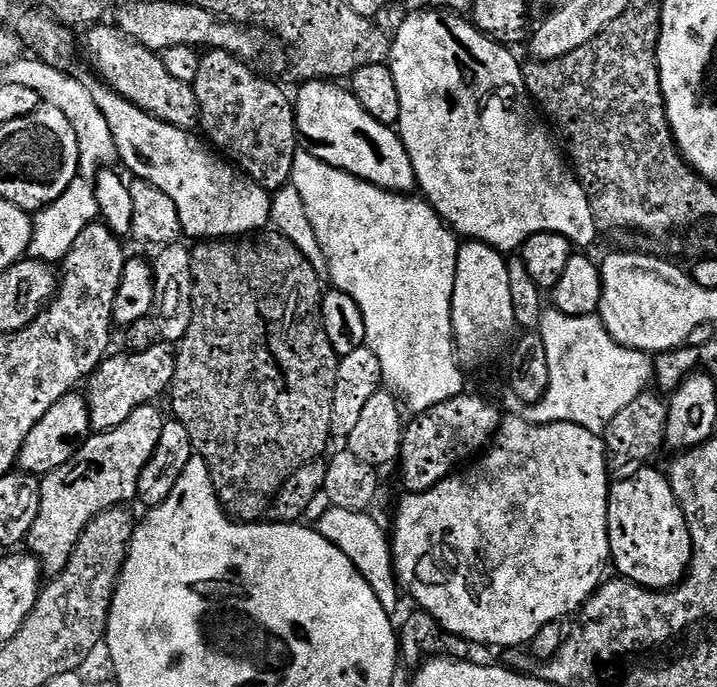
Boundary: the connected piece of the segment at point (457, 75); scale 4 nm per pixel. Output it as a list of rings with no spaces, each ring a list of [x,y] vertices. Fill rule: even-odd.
[[[443,10],[427,11],[412,12],[401,22],[400,29],[391,37],[390,59],[394,83],[398,85],[398,99],[402,102],[402,114],[398,125],[400,141],[404,143],[410,154],[410,162],[414,166],[419,191],[444,219],[445,224],[459,233],[461,237],[468,240],[482,240],[502,253],[515,253],[524,247],[531,236],[543,232],[557,232],[571,240],[577,249],[588,250],[588,247],[596,240],[596,228],[598,229],[598,221],[592,212],[592,201],[588,190],[581,184],[575,171],[570,167],[569,161],[566,159],[557,137],[550,131],[545,117],[538,111],[537,105],[530,102],[528,87],[524,84],[524,69],[521,61],[518,62],[512,57],[513,49],[493,40],[491,36],[485,36],[483,32],[476,29],[476,25],[472,23],[471,19],[465,18],[463,15]]]

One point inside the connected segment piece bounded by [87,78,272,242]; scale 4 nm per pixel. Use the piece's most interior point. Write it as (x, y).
(215, 200)

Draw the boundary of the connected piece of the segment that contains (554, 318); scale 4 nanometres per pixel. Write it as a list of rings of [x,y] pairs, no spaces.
[[[555,310],[545,311],[540,319],[538,335],[544,339],[546,362],[550,362],[550,386],[548,393],[538,403],[527,409],[527,419],[534,424],[570,422],[597,434],[603,433],[614,417],[625,406],[630,406],[653,383],[654,362],[649,353],[622,346],[606,330],[599,315],[571,316]]]

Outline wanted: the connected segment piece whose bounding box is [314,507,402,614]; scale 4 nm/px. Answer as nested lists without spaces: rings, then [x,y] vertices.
[[[330,507],[326,510],[326,514],[322,514],[320,520],[315,521],[314,527],[330,543],[338,546],[338,550],[342,550],[346,558],[350,558],[350,562],[360,571],[362,578],[366,578],[374,594],[378,594],[378,602],[382,602],[382,610],[396,614],[400,608],[402,589],[396,578],[396,565],[392,563],[390,536],[385,529],[384,532],[380,529],[380,524],[374,517],[368,515],[372,514],[367,511],[355,512]]]

